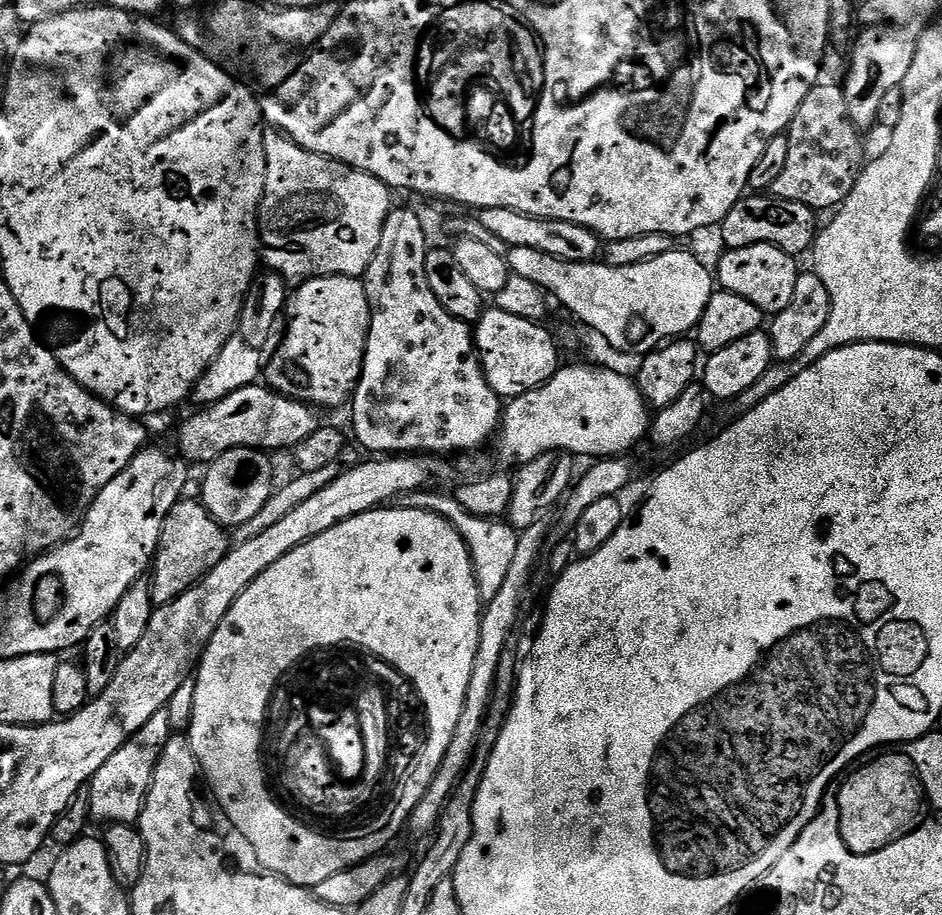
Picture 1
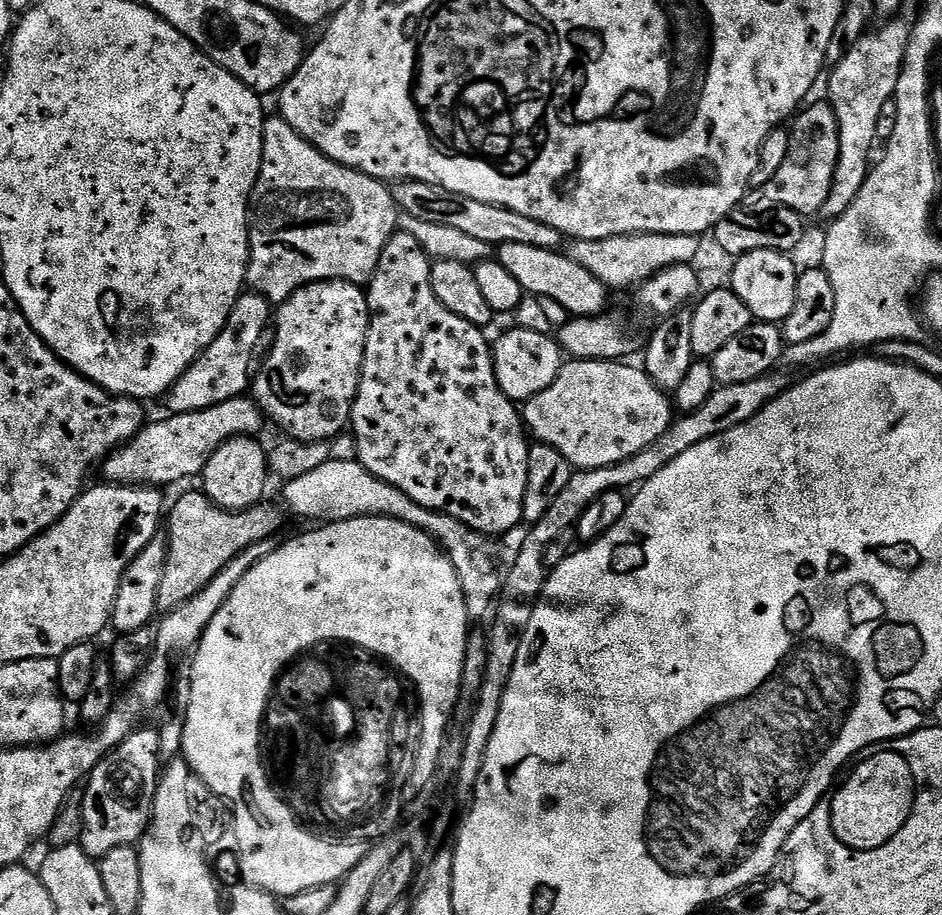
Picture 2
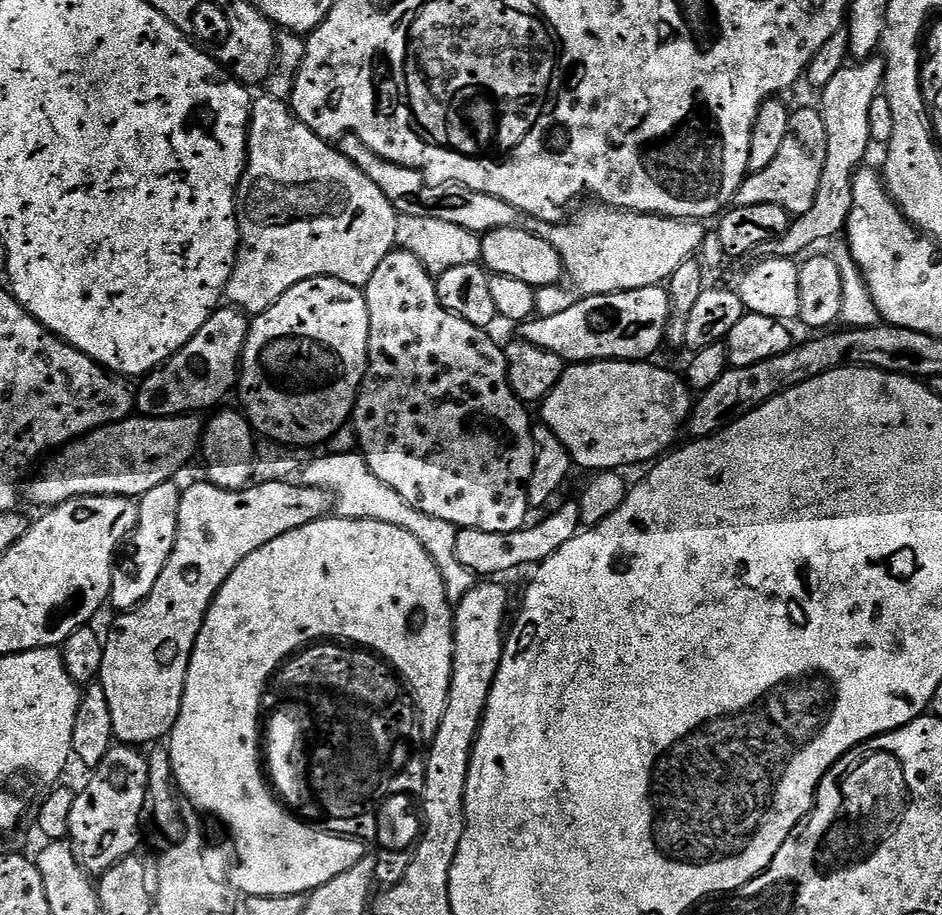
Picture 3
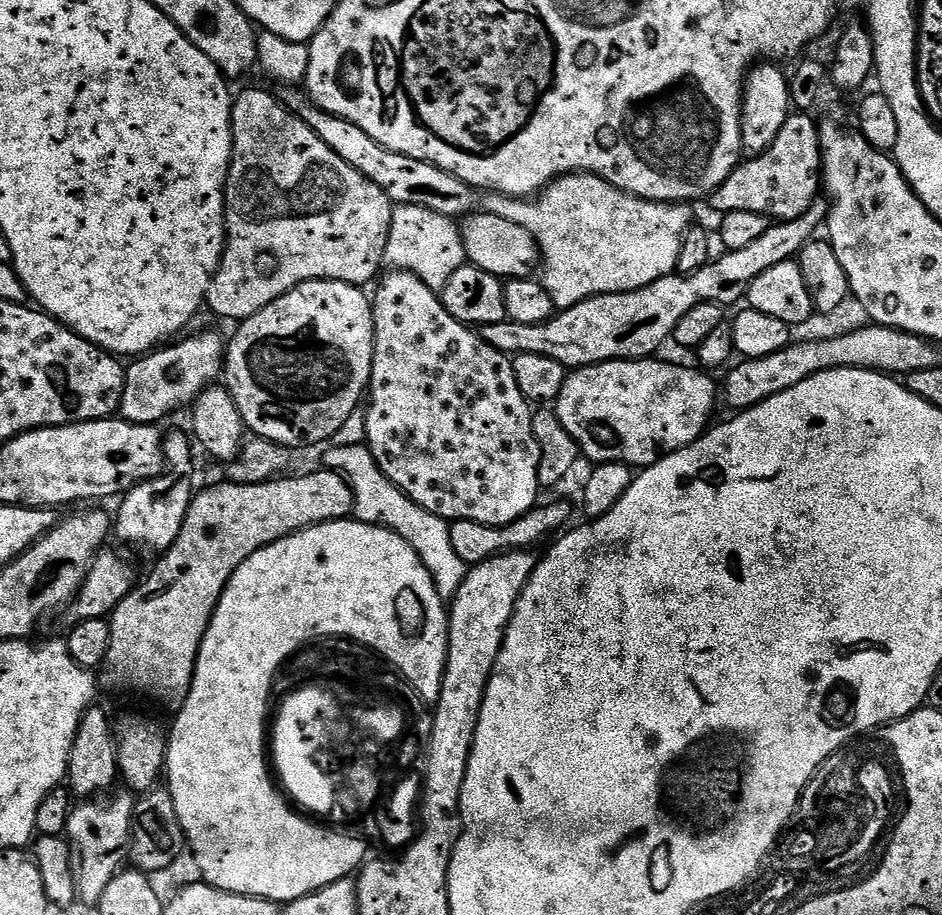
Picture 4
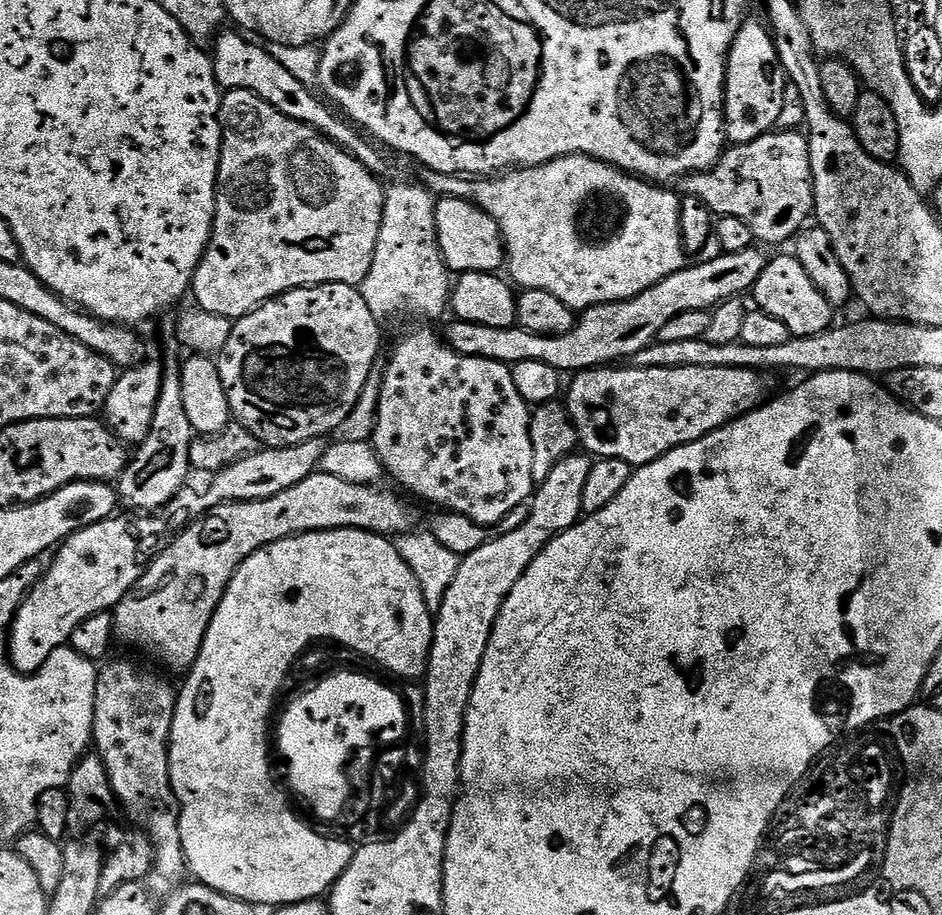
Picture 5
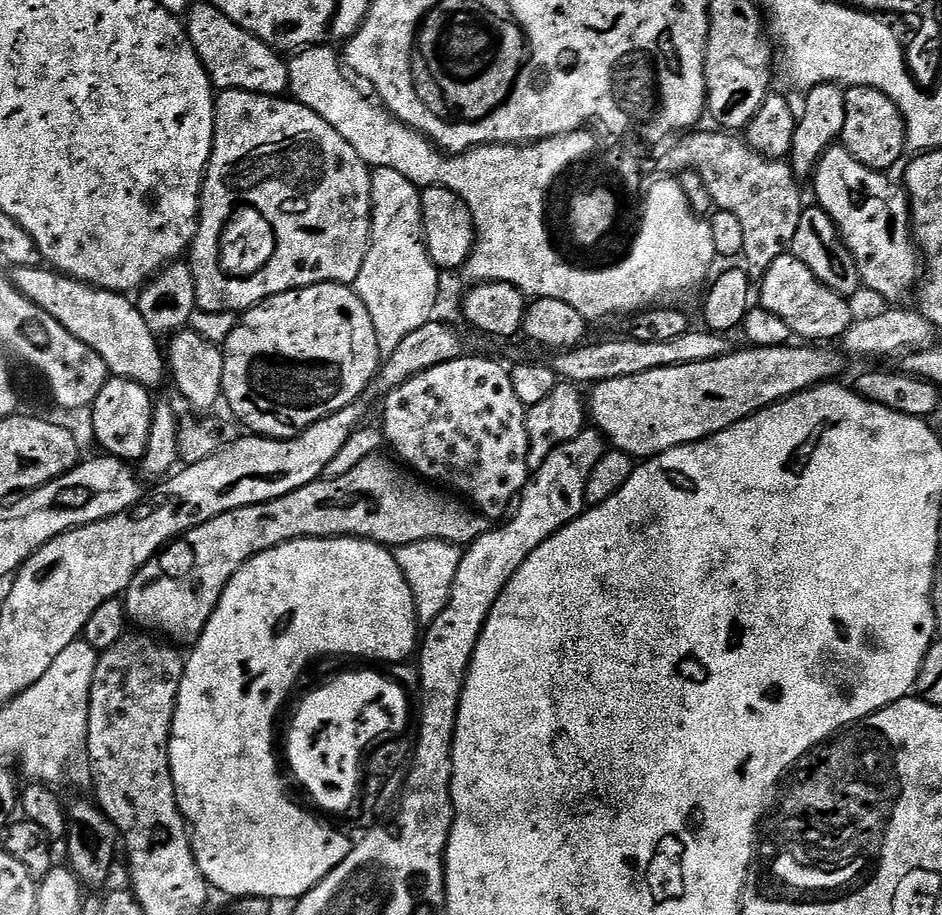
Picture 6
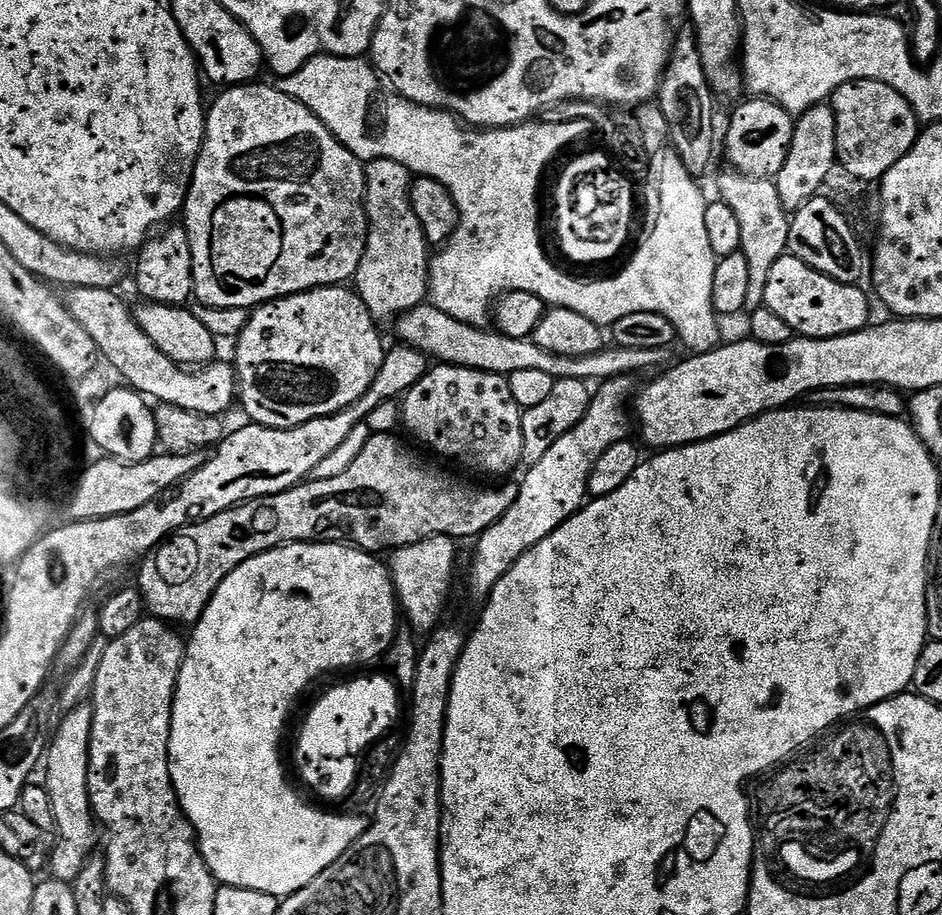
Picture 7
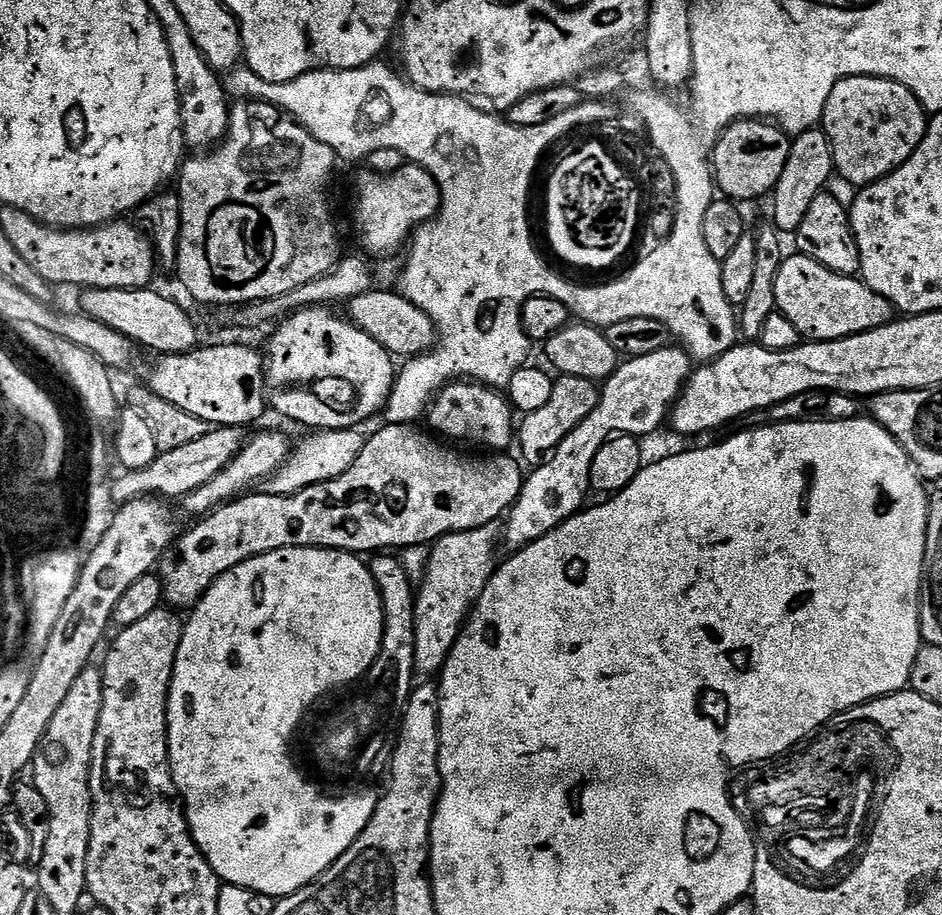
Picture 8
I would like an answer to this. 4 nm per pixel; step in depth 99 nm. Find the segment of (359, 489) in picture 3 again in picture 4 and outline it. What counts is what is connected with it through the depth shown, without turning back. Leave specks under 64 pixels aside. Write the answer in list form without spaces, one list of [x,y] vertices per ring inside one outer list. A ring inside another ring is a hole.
[[[364,444],[358,446],[329,447],[324,456],[323,467],[329,472],[339,472],[352,488],[352,511],[355,519],[364,524],[377,524],[379,528],[388,528],[398,534],[422,558],[422,566],[432,575],[434,590],[438,590],[438,598],[451,602],[458,594],[458,586],[466,578],[470,567],[454,550],[452,541],[452,524],[438,514],[430,514],[422,510],[403,492],[382,474],[378,462],[374,462],[372,452]]]

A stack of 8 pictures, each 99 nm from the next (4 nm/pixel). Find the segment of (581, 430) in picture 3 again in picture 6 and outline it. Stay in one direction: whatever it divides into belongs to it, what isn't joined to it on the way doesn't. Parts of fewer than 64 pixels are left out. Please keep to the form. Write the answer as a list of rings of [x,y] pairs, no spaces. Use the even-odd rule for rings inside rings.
[[[744,346],[741,352],[730,350],[722,358],[714,358],[710,362],[646,370],[646,374],[634,374],[634,378],[614,378],[610,382],[591,385],[586,396],[586,408],[590,413],[591,423],[592,420],[596,423],[593,424],[595,431],[599,432],[615,451],[624,452],[633,458],[661,456],[666,450],[674,450],[683,444],[697,444],[707,436],[718,434],[755,412],[777,404],[787,396],[805,392],[808,388],[835,381],[839,377],[836,375],[844,364],[843,355],[840,357],[830,352],[826,346],[792,347]]]

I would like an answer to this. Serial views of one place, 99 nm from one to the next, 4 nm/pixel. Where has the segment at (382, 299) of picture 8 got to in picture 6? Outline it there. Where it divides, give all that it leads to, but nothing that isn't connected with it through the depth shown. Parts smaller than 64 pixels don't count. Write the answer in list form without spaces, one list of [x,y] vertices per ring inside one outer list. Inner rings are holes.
[[[690,330],[671,342],[638,342],[625,340],[602,340],[598,344],[586,342],[578,348],[560,350],[551,357],[550,363],[561,381],[577,386],[591,386],[610,382],[614,378],[634,378],[634,374],[646,374],[646,370],[658,370],[670,366],[682,366],[694,362],[710,362],[722,358],[730,351],[727,335],[707,330]]]

